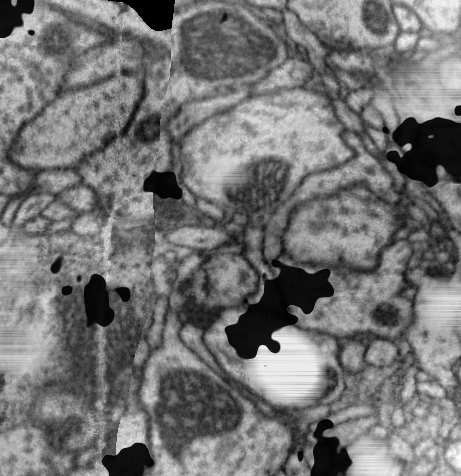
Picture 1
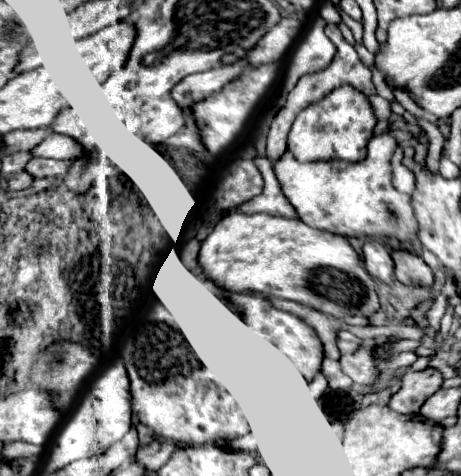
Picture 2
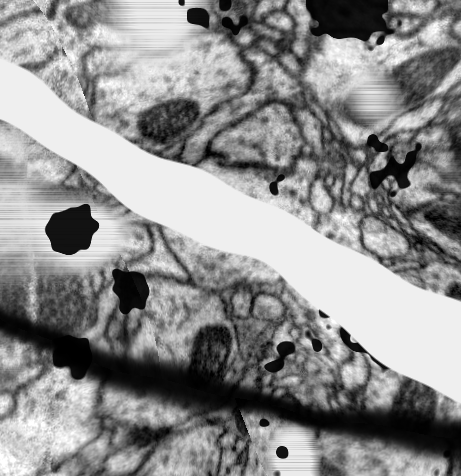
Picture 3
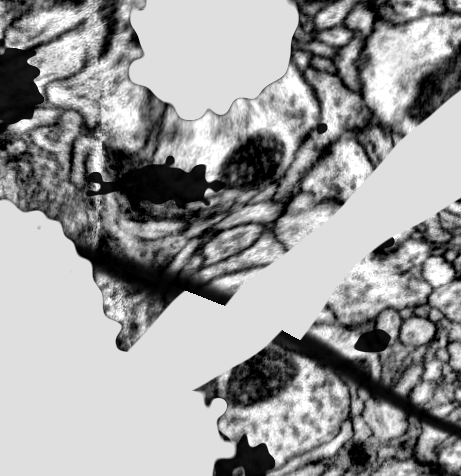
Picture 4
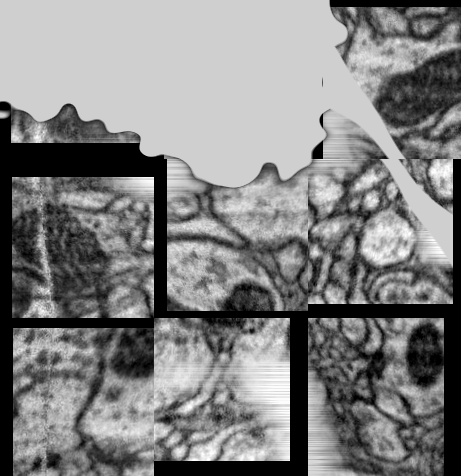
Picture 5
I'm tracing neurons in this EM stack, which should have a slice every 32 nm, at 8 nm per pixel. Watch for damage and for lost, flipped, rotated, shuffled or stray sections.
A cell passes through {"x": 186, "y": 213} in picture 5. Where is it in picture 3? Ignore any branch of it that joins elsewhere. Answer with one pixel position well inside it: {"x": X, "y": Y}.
{"x": 131, "y": 242}

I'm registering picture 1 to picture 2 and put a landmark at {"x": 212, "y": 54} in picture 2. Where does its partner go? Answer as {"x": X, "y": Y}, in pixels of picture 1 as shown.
{"x": 213, "y": 84}

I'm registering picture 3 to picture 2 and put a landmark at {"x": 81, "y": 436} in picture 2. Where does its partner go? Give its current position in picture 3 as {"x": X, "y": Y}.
{"x": 33, "y": 454}

